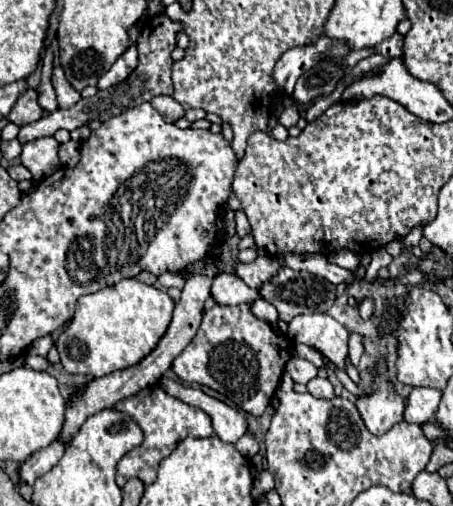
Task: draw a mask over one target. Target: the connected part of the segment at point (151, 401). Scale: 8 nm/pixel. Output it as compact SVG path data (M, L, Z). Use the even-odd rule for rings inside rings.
M156 384L140 390L138 394L130 396L130 398L116 402L112 408L128 414L144 432L144 442L140 446L136 446L134 450L130 450L128 454L124 454L122 460L118 462L118 468L116 468L118 486L122 486L130 478L140 478L146 486L152 484L156 480L156 470L158 470L160 460L166 458L176 448L178 442L182 442L186 436L196 436L196 438L212 436L212 422L206 412L202 412L200 408L192 408L192 406L184 404L182 400L166 394Z

